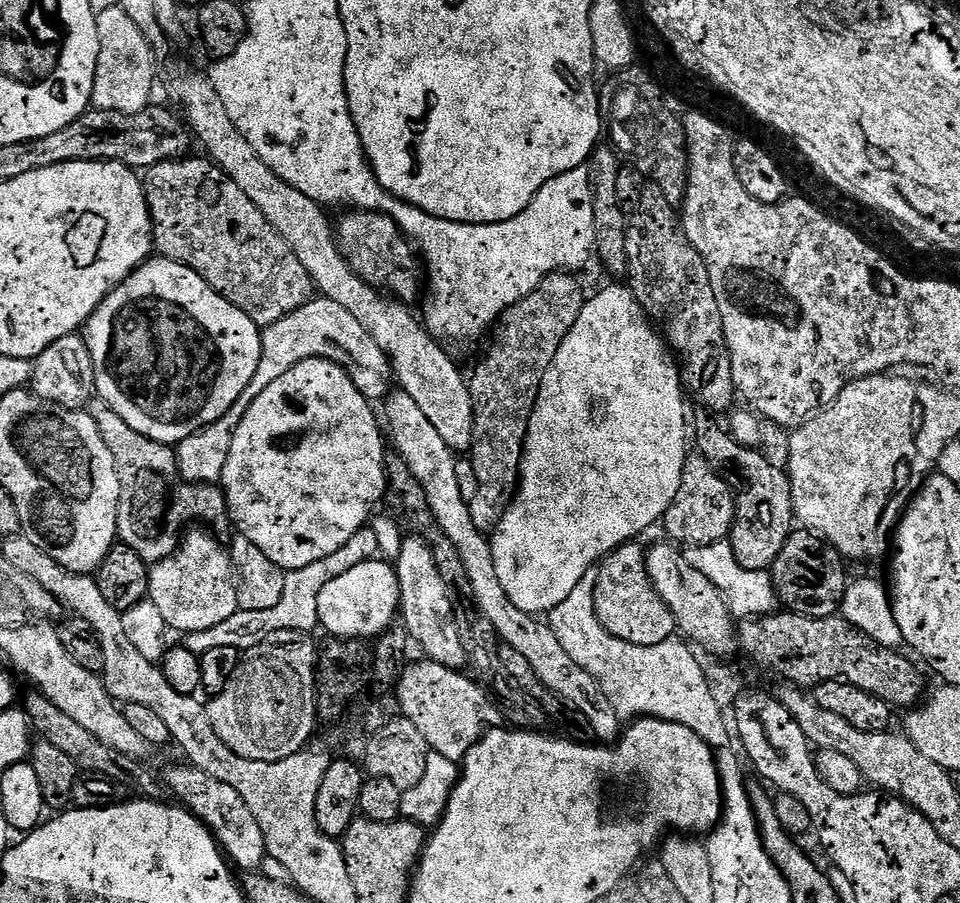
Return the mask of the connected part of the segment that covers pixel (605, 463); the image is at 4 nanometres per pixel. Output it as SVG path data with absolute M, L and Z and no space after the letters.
M612 282L609 288L596 292L585 299L582 314L578 314L578 322L574 322L574 330L566 334L566 342L558 346L558 354L554 362L550 362L550 370L542 378L542 386L538 390L538 398L534 406L534 414L530 418L530 426L524 443L524 457L520 463L520 486L516 497L506 510L502 522L491 533L492 557L498 569L498 578L502 578L502 586L506 586L506 594L510 594L510 602L518 606L518 610L533 614L547 614L558 606L558 602L566 602L574 591L574 586L582 582L587 572L593 571L609 556L615 548L640 538L647 528L661 523L670 506L674 502L674 494L678 494L678 486L682 486L682 470L684 469L684 396L686 389L682 383L678 361L670 351L663 335L654 327L644 314L644 308L636 301L632 289L620 282Z

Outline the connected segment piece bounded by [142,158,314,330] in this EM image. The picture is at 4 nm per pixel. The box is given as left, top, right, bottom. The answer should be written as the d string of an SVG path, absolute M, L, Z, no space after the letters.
M177 158L158 162L143 173L144 197L152 219L152 243L165 260L173 260L194 270L226 302L238 306L262 330L286 318L305 302L313 299L314 285L306 266L290 250L278 230L266 222L262 210L234 186L224 171L207 158Z

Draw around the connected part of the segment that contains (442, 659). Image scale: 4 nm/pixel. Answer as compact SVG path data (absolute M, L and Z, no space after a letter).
M409 535L402 546L401 556L394 561L400 579L400 612L413 641L420 643L425 657L447 668L464 670L469 667L468 655L458 636L454 603L432 557L433 545L419 535Z

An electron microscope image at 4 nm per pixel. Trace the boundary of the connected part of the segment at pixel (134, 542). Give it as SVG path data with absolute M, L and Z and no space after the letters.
M89 400L86 410L94 418L98 434L102 434L102 442L106 442L110 454L114 454L114 466L118 470L120 501L116 535L145 562L173 556L180 546L182 533L192 526L187 524L195 520L200 523L197 525L207 526L216 534L230 528L228 499L224 497L223 487L193 484L191 480L185 480L180 475L180 461L176 459L175 447L159 444L138 434L138 430L130 430L130 426L126 426L126 422L118 418L118 414L104 400Z

